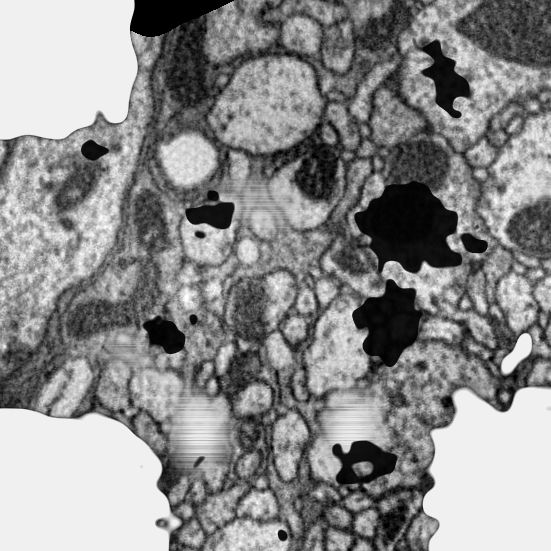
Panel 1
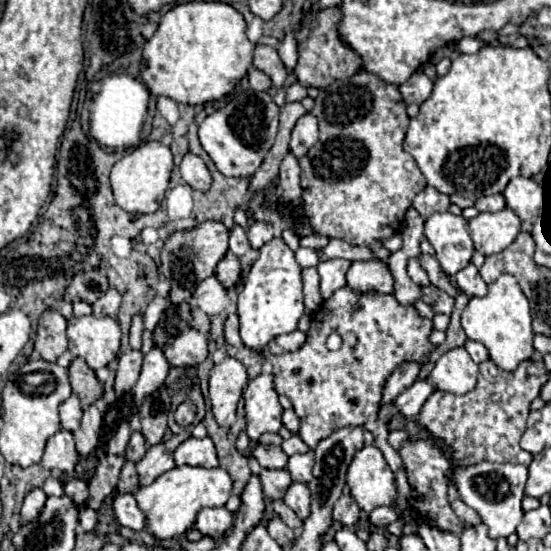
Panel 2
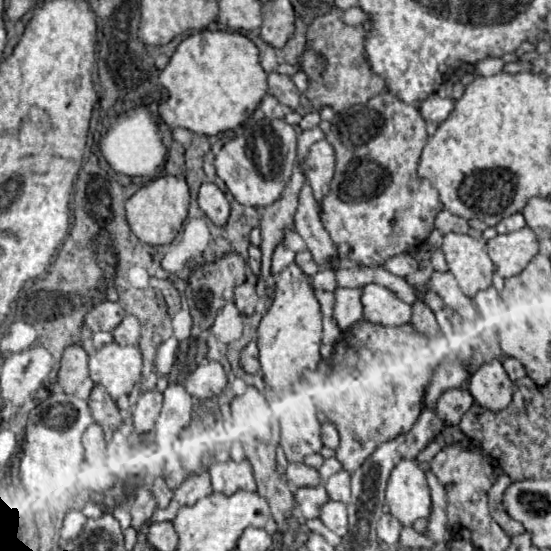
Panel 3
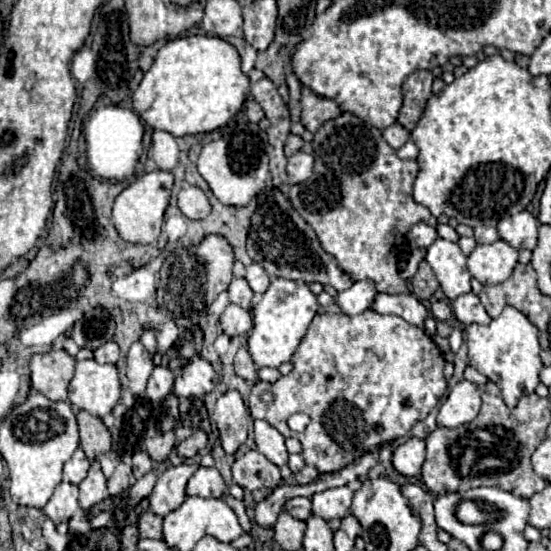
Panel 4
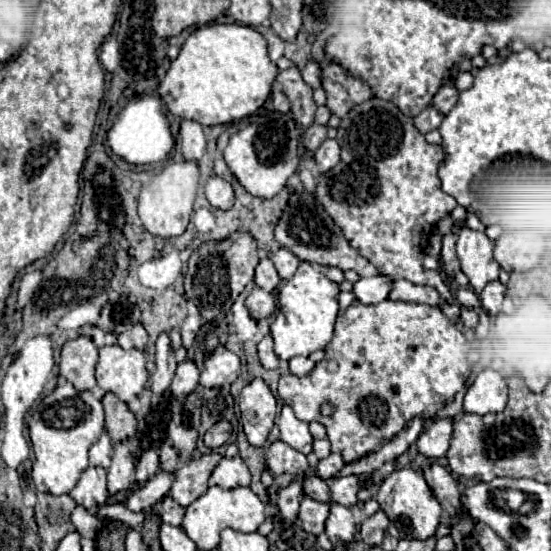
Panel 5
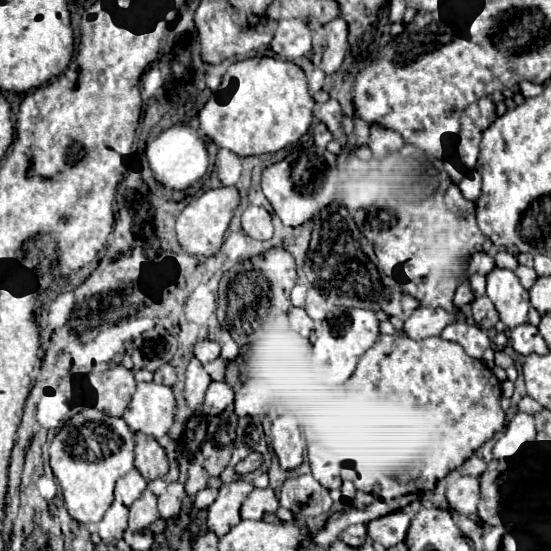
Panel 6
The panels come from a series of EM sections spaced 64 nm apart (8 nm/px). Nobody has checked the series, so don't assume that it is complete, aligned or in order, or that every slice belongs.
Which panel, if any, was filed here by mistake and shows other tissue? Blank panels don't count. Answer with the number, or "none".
none

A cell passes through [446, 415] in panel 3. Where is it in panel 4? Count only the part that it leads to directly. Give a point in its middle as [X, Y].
[409, 459]

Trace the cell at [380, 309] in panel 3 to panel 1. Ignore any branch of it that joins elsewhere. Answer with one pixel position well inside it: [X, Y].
[436, 329]

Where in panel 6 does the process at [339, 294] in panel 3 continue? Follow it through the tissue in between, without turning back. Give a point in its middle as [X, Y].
[427, 322]

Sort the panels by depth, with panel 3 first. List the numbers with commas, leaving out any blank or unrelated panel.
3, 2, 1, 5, 4, 6

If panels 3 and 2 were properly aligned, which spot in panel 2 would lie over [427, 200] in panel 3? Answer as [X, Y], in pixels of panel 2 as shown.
[410, 177]

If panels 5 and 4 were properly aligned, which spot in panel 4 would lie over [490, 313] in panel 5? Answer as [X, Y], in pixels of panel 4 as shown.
[463, 325]

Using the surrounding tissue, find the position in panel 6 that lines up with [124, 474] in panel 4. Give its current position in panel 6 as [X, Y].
[177, 494]

